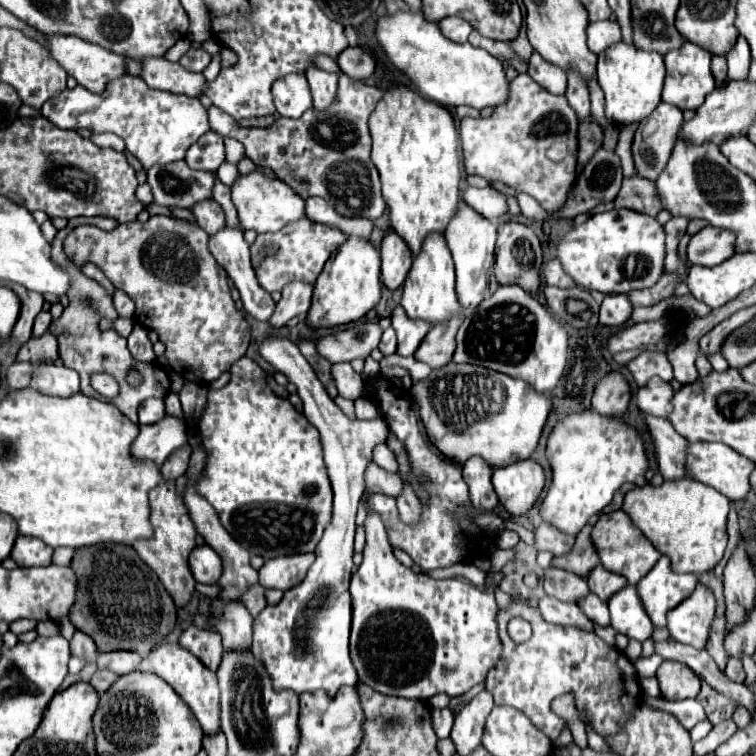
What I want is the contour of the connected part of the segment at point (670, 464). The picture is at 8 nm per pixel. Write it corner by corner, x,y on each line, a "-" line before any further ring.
642,414
642,420
648,428
648,436
656,450
658,470
662,472
664,480
674,480
686,476
684,470
684,456
686,456
686,440
672,428
672,424
666,418
658,416
646,416

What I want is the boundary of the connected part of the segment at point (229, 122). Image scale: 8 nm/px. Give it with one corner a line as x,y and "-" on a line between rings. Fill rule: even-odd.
342,74
338,84
338,100
326,112
316,112
312,108
298,120
278,118
268,130
242,128
216,106
208,108
208,120
212,132
242,142
246,156
254,164
272,168
276,176
294,188
304,200
320,196
334,202
334,208
342,216
376,220
384,214
386,204
380,194
378,170
370,160
372,140
368,118
384,94
386,90
378,86
358,82

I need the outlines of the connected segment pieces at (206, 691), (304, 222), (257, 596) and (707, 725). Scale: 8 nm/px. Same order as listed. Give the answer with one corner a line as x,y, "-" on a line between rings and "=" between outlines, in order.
160,642
142,662
138,664
140,672
154,672
162,680
166,680
178,696
190,706
196,720
200,722
204,734
216,734
220,728
220,690
218,690
218,678
214,672
210,672
192,652
186,648
182,650
176,642
=
308,218
292,222
286,228
282,228
280,232
260,234
256,238
256,242
250,246
252,266
258,276
258,282
270,294
276,290
282,290
294,278
314,282
318,278
318,274
322,272
330,254
334,250
338,250
344,240
346,240
346,234
342,234
340,230
326,226
326,224
312,222
=
256,584
254,588
250,588
244,596
242,596
242,604
248,608
248,612
252,612
252,616
258,616
262,612
262,608
266,608
266,596
264,596
266,588
262,588
260,584
=
708,719
698,723
692,730
690,730
690,736
693,742
699,741
707,736
707,734
712,729
712,724
708,721

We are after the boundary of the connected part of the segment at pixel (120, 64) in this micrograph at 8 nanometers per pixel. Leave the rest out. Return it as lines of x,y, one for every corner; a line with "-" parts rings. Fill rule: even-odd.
44,34
46,38
46,44
48,44
48,52
50,56
66,70
68,76
76,78
76,82
92,92
102,92
106,82
114,80
114,78
120,78
124,74
124,64
126,64
126,58
124,56
118,56
98,44
92,44
92,42
86,42
78,36
64,36
64,34

